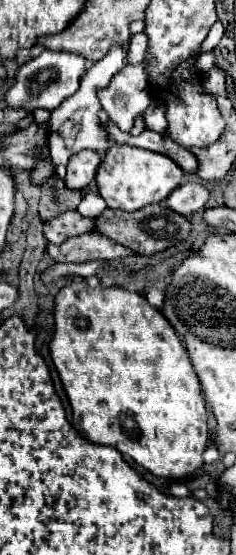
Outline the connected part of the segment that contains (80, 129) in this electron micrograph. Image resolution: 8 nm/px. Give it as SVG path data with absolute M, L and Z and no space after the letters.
M112 47L102 61L98 61L98 63L88 67L86 75L82 77L80 89L70 99L66 99L66 103L62 103L62 107L58 107L56 111L50 113L50 119L46 123L48 125L48 137L46 137L48 157L34 155L36 163L34 163L32 173L30 173L32 185L42 187L50 177L54 177L58 165L66 165L70 155L74 155L74 153L78 153L82 149L98 149L98 151L106 151L108 149L106 131L104 131L102 119L100 119L102 117L102 107L100 107L100 101L96 97L96 89L98 87L106 87L110 83L112 75L118 73L124 67L124 61L126 61L126 49Z

